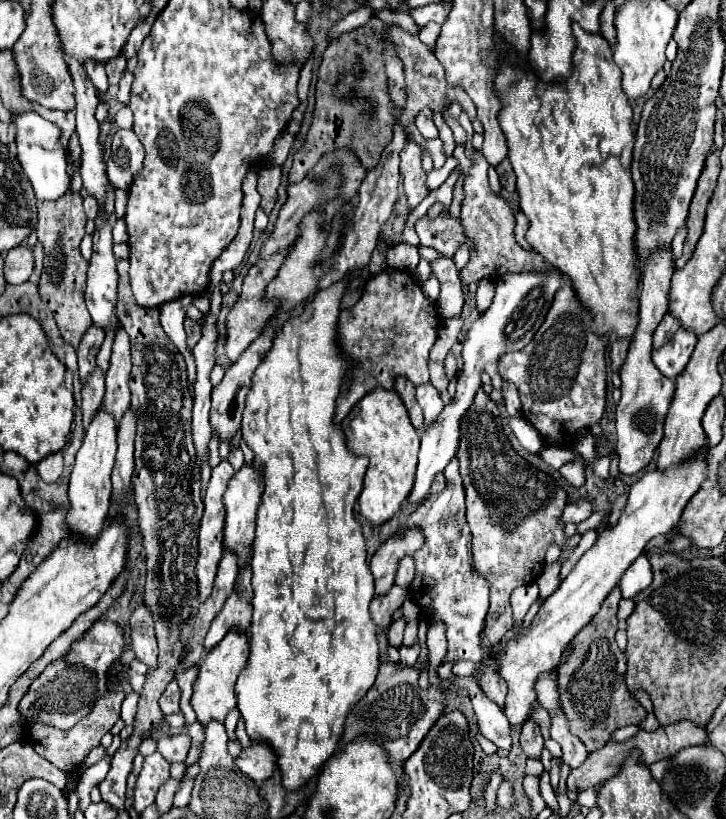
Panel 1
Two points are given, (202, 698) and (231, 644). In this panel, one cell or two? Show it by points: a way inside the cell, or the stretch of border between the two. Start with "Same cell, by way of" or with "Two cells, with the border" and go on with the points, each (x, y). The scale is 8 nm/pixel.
Same cell, by way of (229, 659)

